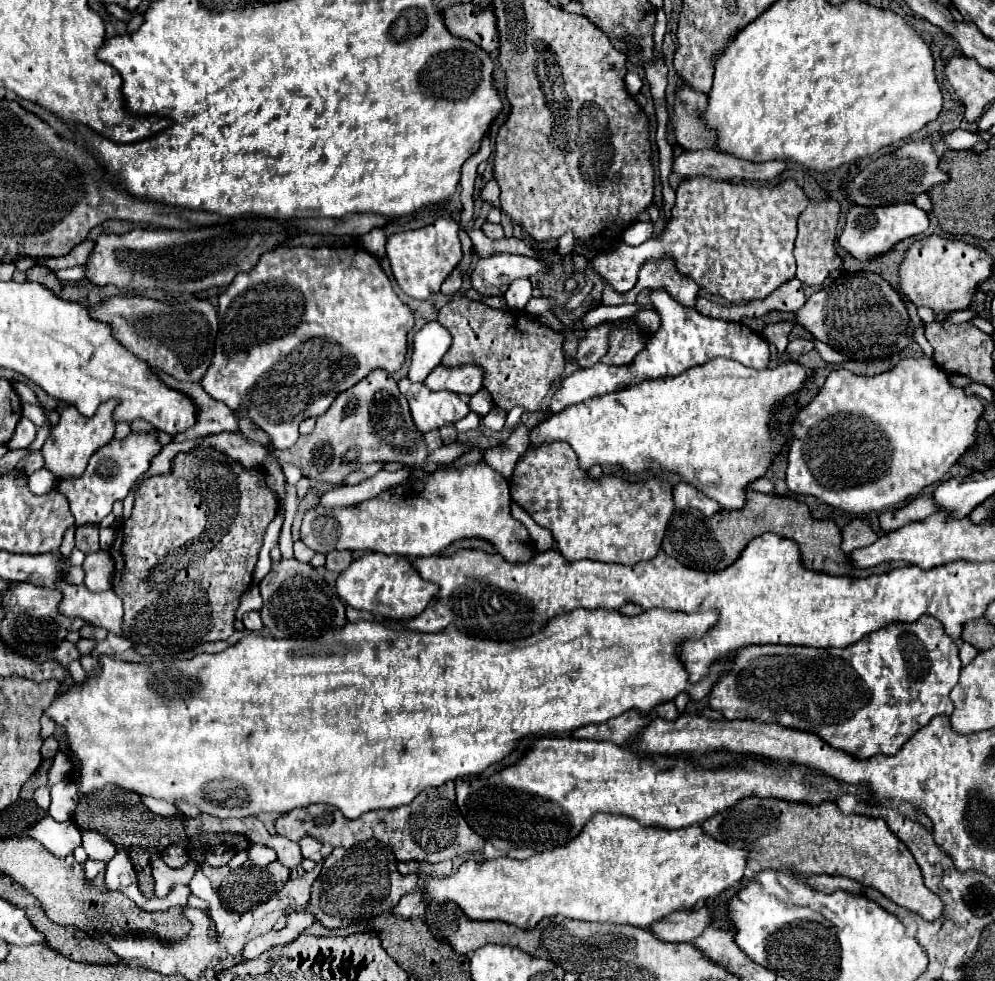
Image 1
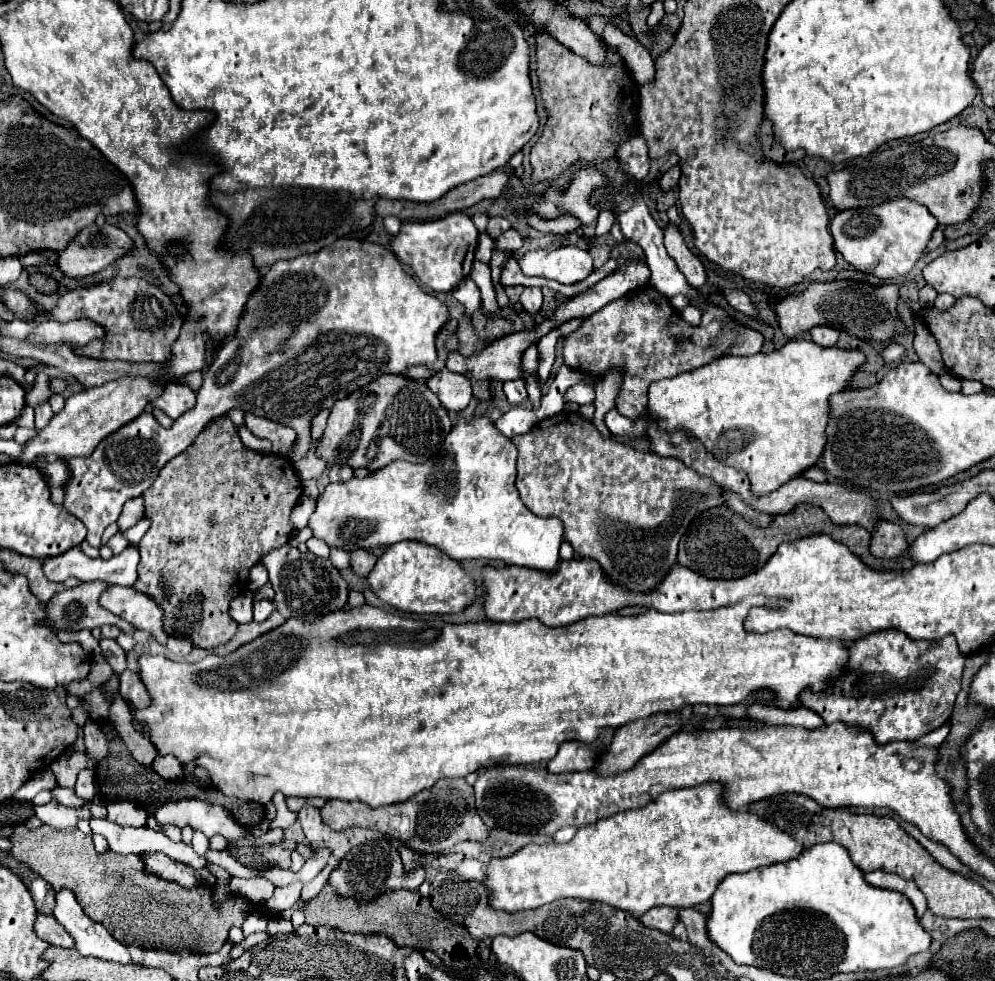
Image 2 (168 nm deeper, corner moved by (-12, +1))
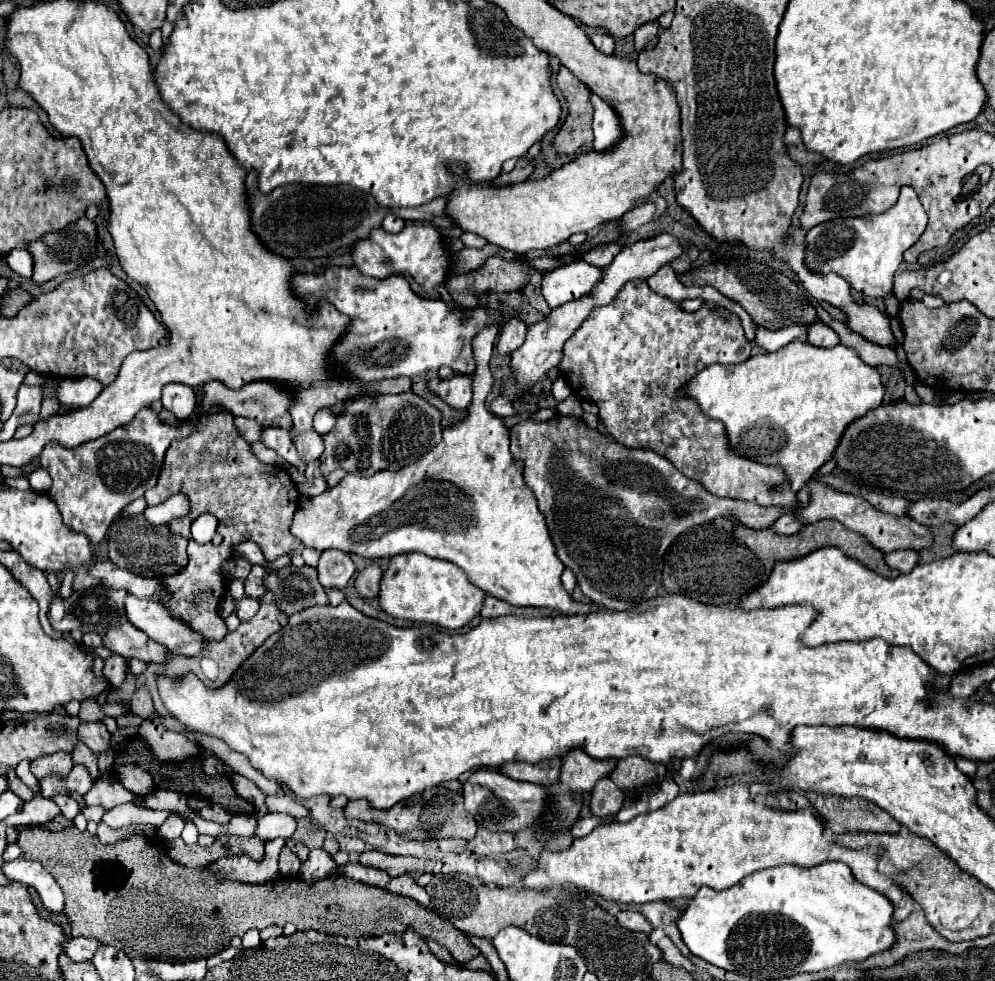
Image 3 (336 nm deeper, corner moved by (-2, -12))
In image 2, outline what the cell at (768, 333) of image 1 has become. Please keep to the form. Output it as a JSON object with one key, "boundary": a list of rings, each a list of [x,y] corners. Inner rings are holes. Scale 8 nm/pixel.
{"boundary":[[[855,281],[811,283],[803,293],[779,297],[773,305],[773,315],[777,317],[781,331],[789,339],[809,331],[815,325],[831,325],[859,339],[885,341],[897,335],[899,331],[905,331],[905,327],[899,321],[897,299],[899,299],[897,285],[873,287],[873,285],[855,283]]]}

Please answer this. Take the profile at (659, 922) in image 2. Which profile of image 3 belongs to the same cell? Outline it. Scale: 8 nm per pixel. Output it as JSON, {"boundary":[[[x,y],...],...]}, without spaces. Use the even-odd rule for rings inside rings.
{"boundary":[[[621,910],[617,914],[617,920],[621,926],[625,926],[627,930],[633,930],[633,932],[645,932],[645,934],[651,934],[653,932],[653,926],[647,922],[645,916],[641,916],[639,912],[635,910]]]}

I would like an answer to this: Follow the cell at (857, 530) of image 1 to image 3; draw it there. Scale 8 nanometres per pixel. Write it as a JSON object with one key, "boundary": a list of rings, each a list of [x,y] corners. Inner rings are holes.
{"boundary":[[[901,548],[901,550],[895,550],[895,552],[889,552],[889,554],[885,554],[885,562],[887,562],[887,566],[889,568],[895,568],[895,570],[899,570],[899,572],[911,572],[913,568],[915,568],[915,564],[917,564],[917,552],[913,550],[913,548]]]}

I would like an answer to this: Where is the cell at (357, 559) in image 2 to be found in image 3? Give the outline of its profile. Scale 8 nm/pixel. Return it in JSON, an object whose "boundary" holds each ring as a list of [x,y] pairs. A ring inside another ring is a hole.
{"boundary":[[[371,564],[371,566],[367,566],[365,570],[357,572],[357,578],[355,578],[355,592],[357,592],[361,598],[367,598],[367,600],[377,598],[381,574],[383,574],[383,570],[381,570],[377,564]]]}

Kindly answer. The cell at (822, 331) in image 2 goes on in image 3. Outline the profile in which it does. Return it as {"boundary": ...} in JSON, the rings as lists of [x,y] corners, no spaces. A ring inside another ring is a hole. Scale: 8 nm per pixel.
{"boundary":[[[815,322],[807,332],[807,342],[811,342],[817,348],[833,348],[839,344],[839,336],[823,322]]]}

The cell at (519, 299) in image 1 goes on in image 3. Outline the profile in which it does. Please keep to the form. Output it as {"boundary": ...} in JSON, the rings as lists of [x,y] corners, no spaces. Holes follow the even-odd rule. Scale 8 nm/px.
{"boundary":[[[517,316],[509,318],[499,336],[501,354],[511,354],[513,350],[517,350],[525,340],[525,332],[527,332],[527,326],[523,320],[519,320]]]}

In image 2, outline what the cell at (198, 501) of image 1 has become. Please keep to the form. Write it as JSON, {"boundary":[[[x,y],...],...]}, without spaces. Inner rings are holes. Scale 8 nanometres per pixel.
{"boundary":[[[225,415],[225,417],[217,417],[215,421],[211,421],[203,431],[201,431],[201,437],[195,439],[193,445],[189,445],[189,449],[185,449],[181,455],[173,457],[159,473],[159,477],[155,479],[155,483],[143,493],[143,499],[145,499],[145,517],[151,519],[151,527],[149,531],[145,533],[145,537],[139,541],[139,553],[141,553],[141,563],[139,563],[139,579],[135,583],[135,589],[153,597],[161,609],[165,611],[165,629],[171,631],[173,635],[191,635],[193,643],[197,647],[203,647],[203,649],[213,649],[217,645],[223,645],[227,643],[233,635],[235,635],[235,629],[237,629],[237,623],[229,617],[229,601],[233,595],[239,595],[243,589],[245,589],[245,583],[249,583],[249,569],[253,565],[259,563],[261,555],[265,555],[265,551],[271,551],[273,547],[281,547],[289,541],[291,533],[293,533],[293,523],[291,523],[291,509],[295,507],[297,499],[301,497],[303,493],[303,485],[299,487],[299,477],[293,469],[293,463],[289,457],[285,455],[263,455],[263,453],[257,453],[257,451],[251,451],[243,445],[241,437],[239,437],[239,427],[233,425],[233,421]]]}

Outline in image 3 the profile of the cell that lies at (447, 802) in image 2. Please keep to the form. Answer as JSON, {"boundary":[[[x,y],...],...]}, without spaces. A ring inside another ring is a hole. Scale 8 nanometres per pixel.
{"boundary":[[[443,786],[425,790],[409,800],[403,800],[387,810],[375,810],[365,800],[355,800],[345,806],[347,818],[357,818],[363,822],[373,822],[379,826],[387,826],[393,832],[399,832],[399,836],[409,840],[429,840],[429,838],[463,838],[471,840],[477,832],[475,820],[471,820],[469,812],[463,808],[463,796],[457,792],[451,792]]]}

